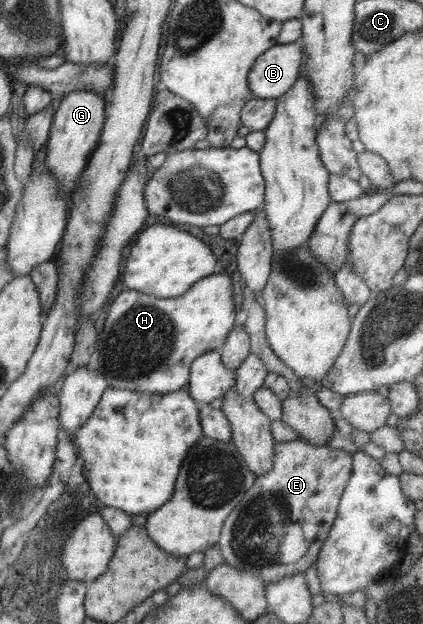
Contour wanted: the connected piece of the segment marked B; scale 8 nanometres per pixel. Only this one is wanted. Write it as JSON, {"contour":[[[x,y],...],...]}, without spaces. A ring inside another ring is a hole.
{"contour":[[[300,41],[276,43],[253,62],[247,76],[249,89],[255,97],[277,99],[297,81],[304,60],[304,48]]]}

